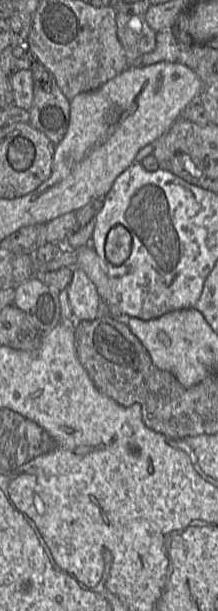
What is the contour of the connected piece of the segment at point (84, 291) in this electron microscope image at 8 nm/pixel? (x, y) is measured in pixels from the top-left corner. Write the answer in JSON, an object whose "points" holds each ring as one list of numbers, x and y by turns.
{"points":[[73,267,72,280,66,291,74,314,74,322,111,316,108,305,97,292,97,287,82,269]]}

